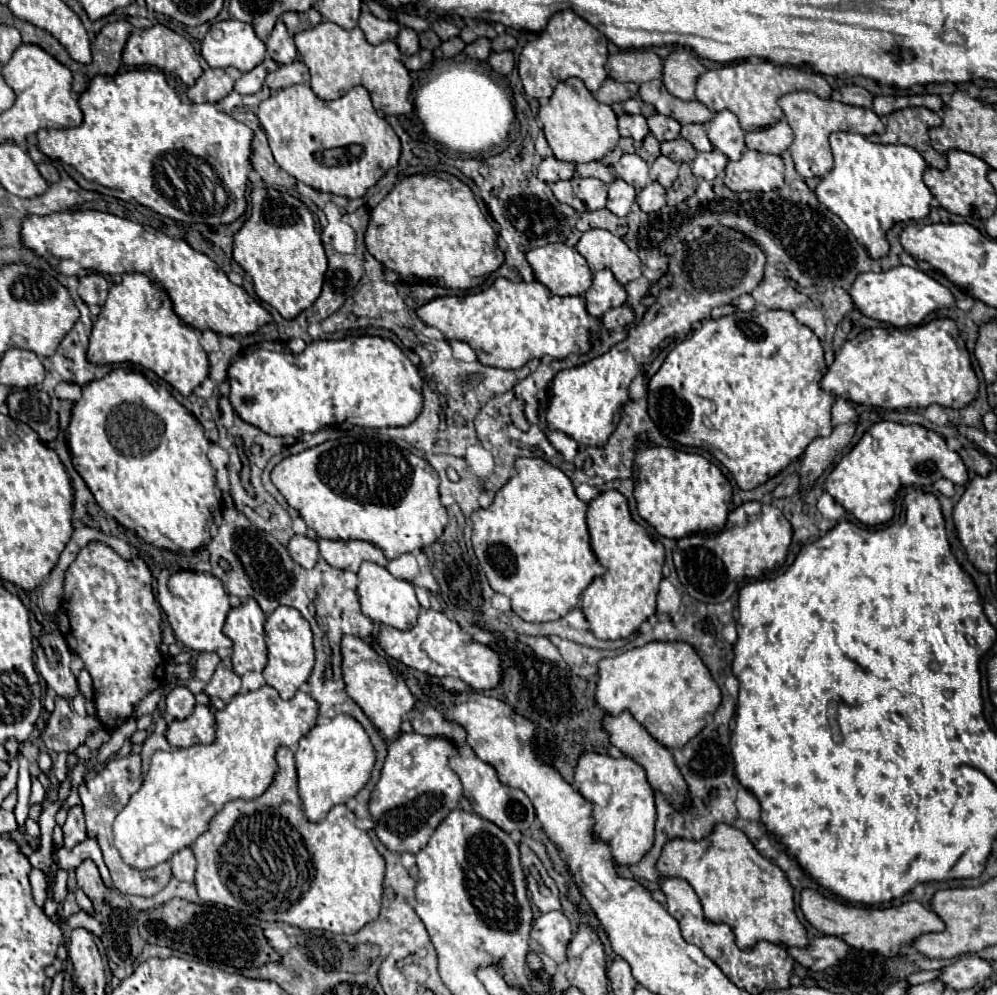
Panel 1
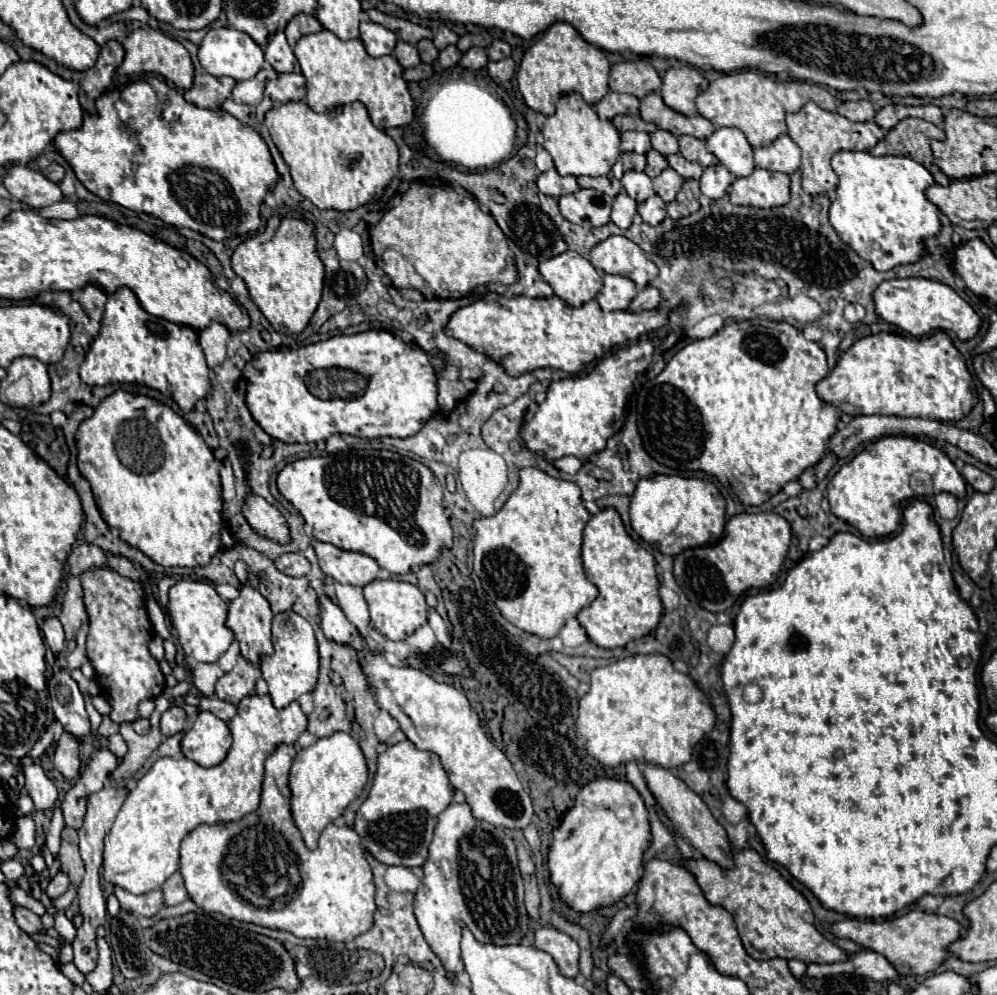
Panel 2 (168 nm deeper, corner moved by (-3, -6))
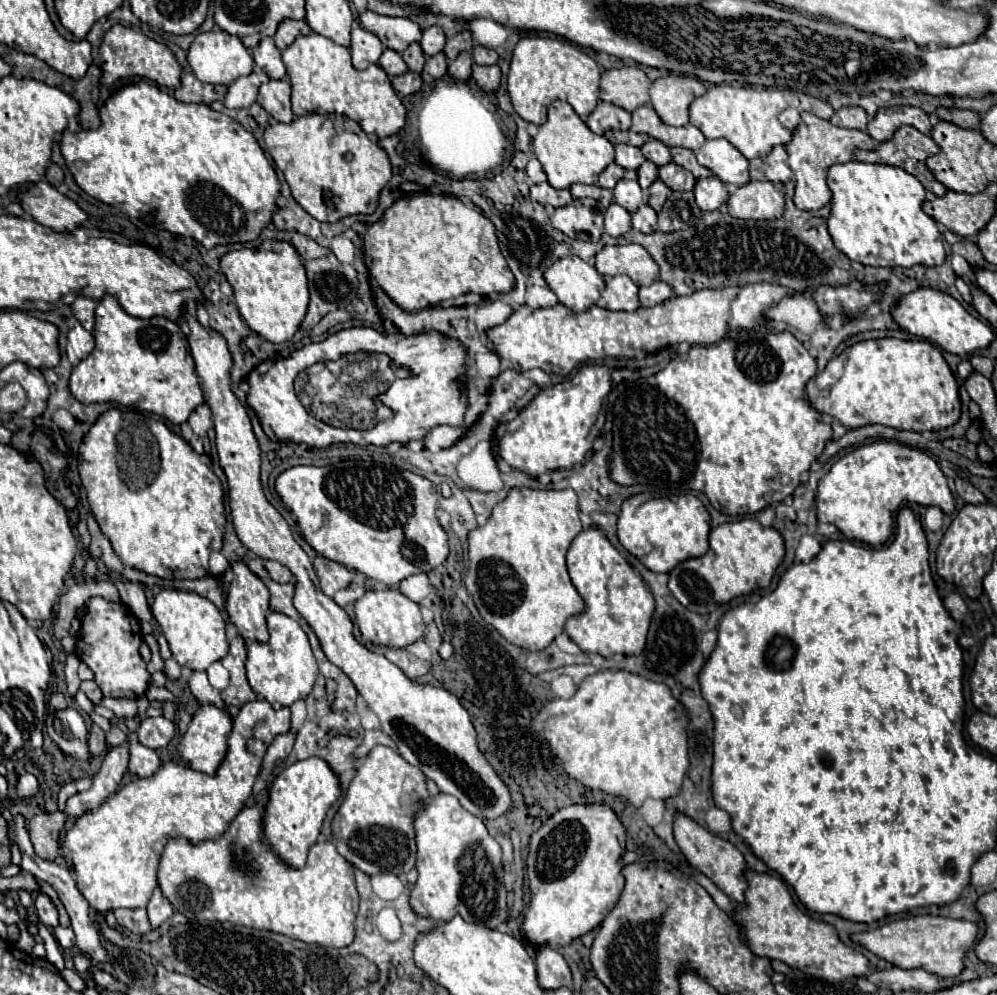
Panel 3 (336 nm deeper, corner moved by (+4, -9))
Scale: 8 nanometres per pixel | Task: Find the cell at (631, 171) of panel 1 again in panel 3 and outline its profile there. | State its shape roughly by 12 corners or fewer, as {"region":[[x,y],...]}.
{"region":[[619,180],[615,202],[635,212],[643,202],[637,180]]}

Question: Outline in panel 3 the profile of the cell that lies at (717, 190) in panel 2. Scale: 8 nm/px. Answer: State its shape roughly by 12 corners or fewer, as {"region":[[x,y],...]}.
{"region":[[717,176],[695,182],[695,200],[703,212],[727,200],[727,184]]}

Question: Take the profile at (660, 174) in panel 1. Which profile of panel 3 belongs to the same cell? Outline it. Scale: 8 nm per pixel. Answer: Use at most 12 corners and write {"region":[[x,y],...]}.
{"region":[[663,180],[649,186],[649,204],[659,212],[669,196],[669,188]]}

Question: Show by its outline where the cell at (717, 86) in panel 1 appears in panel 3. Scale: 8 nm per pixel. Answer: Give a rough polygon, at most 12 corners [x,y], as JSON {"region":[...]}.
{"region":[[712,85],[689,106],[705,138],[745,158],[787,144],[803,110],[827,102],[788,87]]}

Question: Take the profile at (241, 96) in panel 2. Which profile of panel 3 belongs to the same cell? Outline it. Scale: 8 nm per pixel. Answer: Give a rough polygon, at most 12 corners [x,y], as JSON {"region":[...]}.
{"region":[[263,70],[237,78],[223,100],[227,108],[247,108],[267,82]]}

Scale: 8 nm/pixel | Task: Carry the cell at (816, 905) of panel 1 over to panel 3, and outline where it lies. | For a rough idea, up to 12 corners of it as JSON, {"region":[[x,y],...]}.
{"region":[[915,916],[851,940],[899,968],[951,978],[977,926]]}

